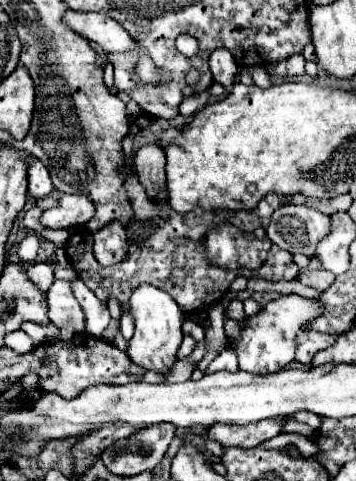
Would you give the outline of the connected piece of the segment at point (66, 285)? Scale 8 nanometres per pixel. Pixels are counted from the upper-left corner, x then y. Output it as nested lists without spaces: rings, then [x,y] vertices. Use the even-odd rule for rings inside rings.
[[[55,279],[46,294],[46,302],[50,322],[60,328],[60,340],[70,340],[74,334],[86,330],[84,312],[72,294],[70,281]]]

